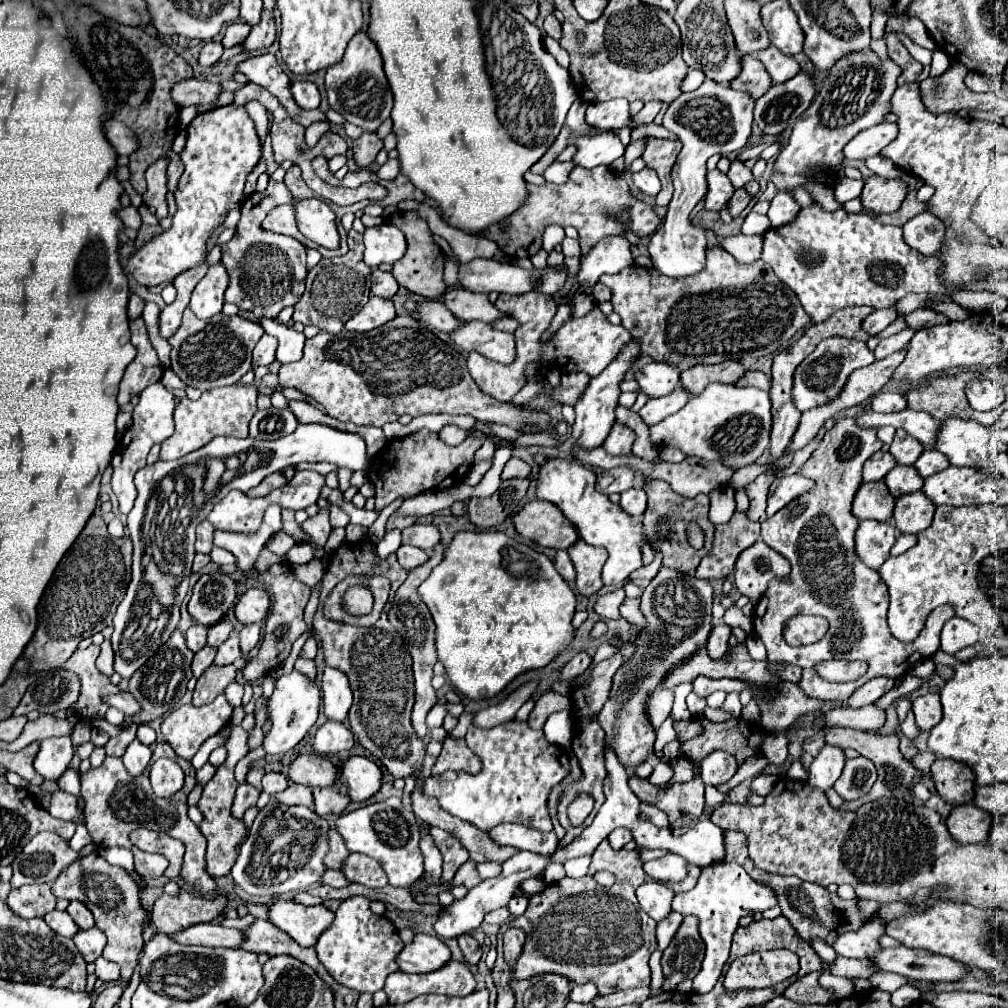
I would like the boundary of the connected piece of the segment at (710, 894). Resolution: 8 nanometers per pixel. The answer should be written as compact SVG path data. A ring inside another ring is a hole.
M712 864L712 868L702 868L702 874L698 878L698 884L690 892L682 892L674 896L672 910L684 914L684 916L698 916L700 918L700 934L702 940L706 942L706 958L702 962L700 974L694 978L692 990L698 994L706 994L714 988L718 982L724 960L728 960L730 954L730 940L734 930L738 928L738 920L742 916L754 914L754 912L764 912L768 908L778 906L776 892L772 888L766 888L766 884L758 884L752 880L746 870L742 870L738 864Z

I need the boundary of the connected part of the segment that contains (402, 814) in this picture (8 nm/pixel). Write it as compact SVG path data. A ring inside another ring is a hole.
M392 796L380 804L370 804L360 810L342 814L336 820L336 830L346 840L350 852L360 852L370 858L376 858L384 868L384 872L388 874L392 886L406 888L423 876L424 858L418 848L420 836L418 836L416 816L402 804L402 798Z

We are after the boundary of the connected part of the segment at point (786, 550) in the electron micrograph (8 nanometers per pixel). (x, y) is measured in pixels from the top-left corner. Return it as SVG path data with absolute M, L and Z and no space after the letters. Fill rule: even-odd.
M840 418L836 426L826 432L818 450L814 450L802 466L802 474L814 478L816 492L798 496L798 500L792 500L762 522L760 538L790 562L792 582L770 584L756 606L754 632L764 642L770 662L798 664L804 668L798 686L812 698L848 700L856 688L876 676L888 676L892 680L900 678L916 662L940 650L940 632L946 620L954 616L952 606L938 606L930 612L926 626L916 640L896 640L888 628L889 595L886 584L878 572L864 566L854 552L854 530L858 528L858 520L852 516L850 506L862 484L862 464L880 448L882 442L876 436L876 428L862 428L854 418ZM794 614L824 616L830 620L830 630L814 644L788 646L780 636L780 626ZM820 660L866 660L870 668L856 682L832 684L812 672L812 666Z

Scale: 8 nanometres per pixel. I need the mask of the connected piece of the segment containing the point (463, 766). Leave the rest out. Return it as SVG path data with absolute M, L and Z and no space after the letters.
M446 736L432 774L442 774L446 770L466 770L478 774L482 770L482 760L466 746L464 738Z

